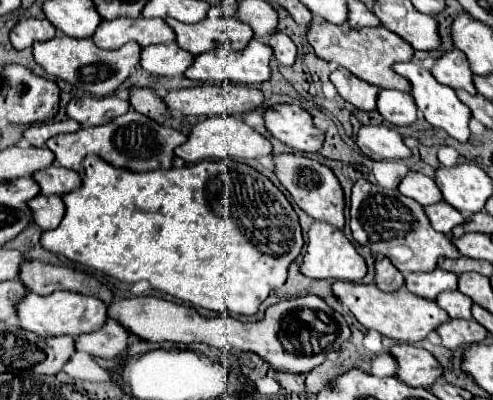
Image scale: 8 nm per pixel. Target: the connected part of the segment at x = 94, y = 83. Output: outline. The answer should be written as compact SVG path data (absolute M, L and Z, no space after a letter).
M54 36L52 40L38 42L32 46L36 62L46 70L46 74L66 80L72 86L90 92L94 96L108 96L130 76L132 68L140 62L140 46L130 42L118 50L102 50L98 48L92 38L68 38L68 36Z

